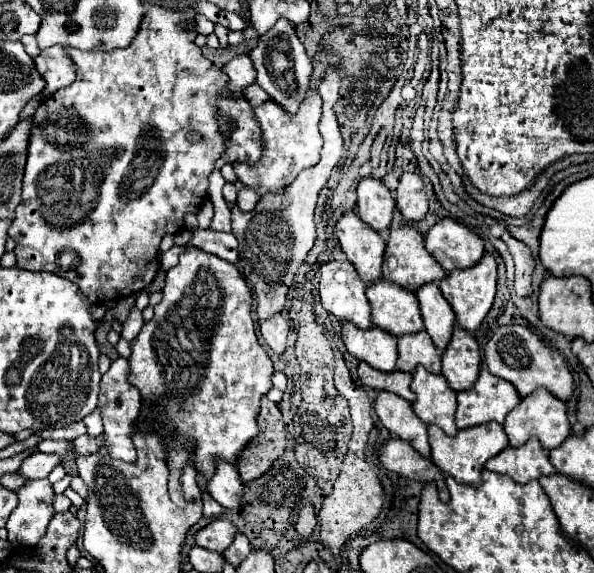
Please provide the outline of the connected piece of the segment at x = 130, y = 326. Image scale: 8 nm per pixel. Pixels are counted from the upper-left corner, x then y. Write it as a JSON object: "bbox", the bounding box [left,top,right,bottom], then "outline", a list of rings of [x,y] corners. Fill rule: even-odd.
{"bbox":[121,308,143,342],"outline":[[[131,308],[131,314],[129,318],[123,322],[123,330],[121,330],[121,336],[127,340],[127,342],[133,342],[139,334],[143,326],[143,316],[141,316],[141,310],[139,308]]]}

